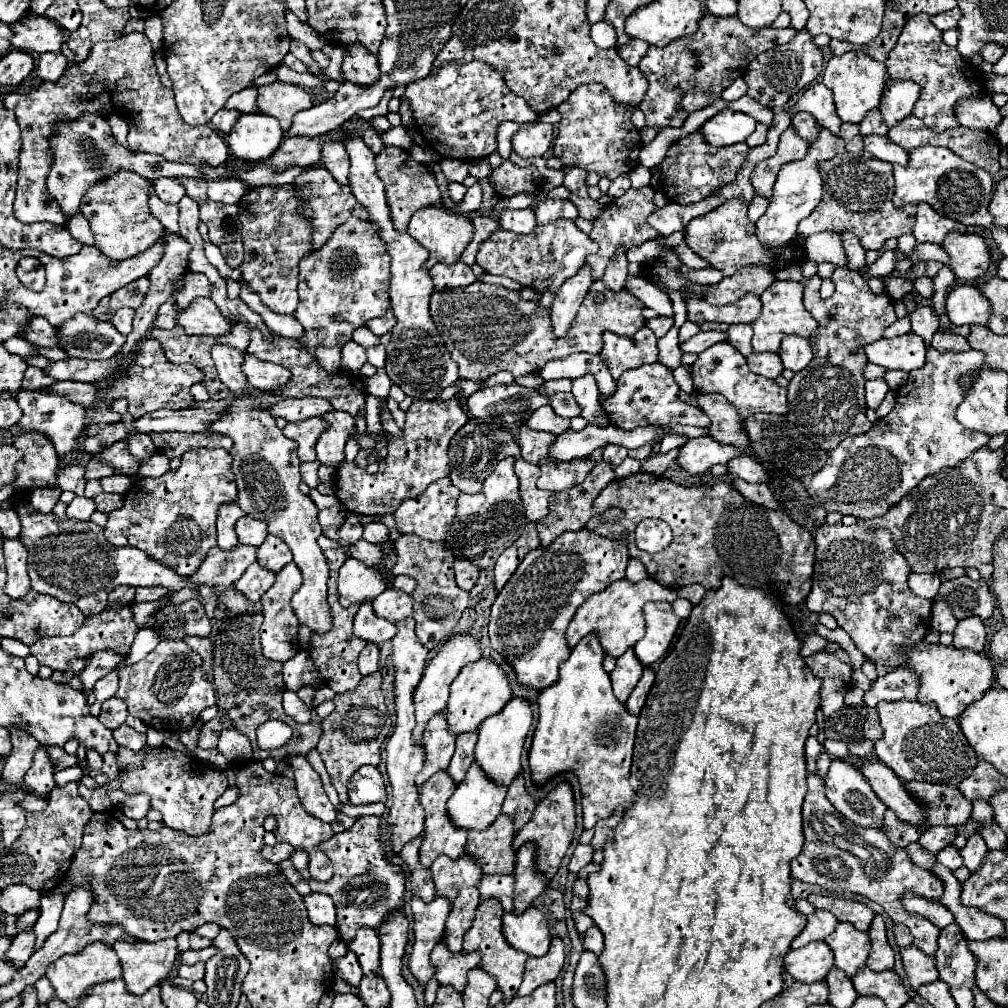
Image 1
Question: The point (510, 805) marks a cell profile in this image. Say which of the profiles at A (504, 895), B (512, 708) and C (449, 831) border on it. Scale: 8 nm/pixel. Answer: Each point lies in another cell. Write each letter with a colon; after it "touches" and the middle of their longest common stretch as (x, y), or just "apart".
A: apart
B: touches (514, 777)
C: apart

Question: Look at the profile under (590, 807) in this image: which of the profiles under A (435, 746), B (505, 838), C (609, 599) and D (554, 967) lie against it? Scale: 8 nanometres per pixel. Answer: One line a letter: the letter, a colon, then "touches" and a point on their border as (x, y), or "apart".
A: apart
B: apart
C: touches (596, 636)
D: apart

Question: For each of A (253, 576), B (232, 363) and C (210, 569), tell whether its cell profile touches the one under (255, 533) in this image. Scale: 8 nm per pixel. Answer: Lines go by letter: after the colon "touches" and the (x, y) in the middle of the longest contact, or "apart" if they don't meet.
A: apart
B: touches (258, 519)
C: touches (247, 544)

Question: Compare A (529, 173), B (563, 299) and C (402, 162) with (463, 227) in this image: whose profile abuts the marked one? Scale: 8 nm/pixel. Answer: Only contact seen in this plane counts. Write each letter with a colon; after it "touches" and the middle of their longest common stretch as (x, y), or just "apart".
A: apart
B: apart
C: touches (418, 209)

